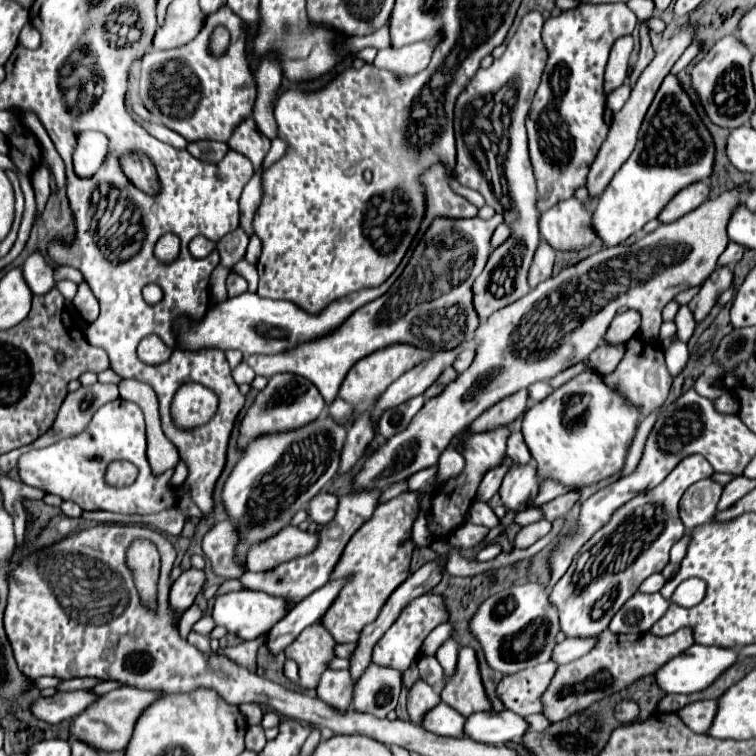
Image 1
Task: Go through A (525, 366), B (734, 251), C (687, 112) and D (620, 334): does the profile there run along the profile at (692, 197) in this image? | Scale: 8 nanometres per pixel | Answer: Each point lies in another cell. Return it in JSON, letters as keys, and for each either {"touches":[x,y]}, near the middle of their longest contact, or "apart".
{"A":{"touches":[686,213]},"B":"apart","C":{"touches":[678,191]},"D":"apart"}

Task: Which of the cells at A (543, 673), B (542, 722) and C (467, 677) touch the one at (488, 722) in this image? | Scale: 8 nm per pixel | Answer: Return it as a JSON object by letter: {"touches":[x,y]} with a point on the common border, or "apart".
{"A":{"touches":[516,713]},"B":{"touches":[528,723]},"C":{"touches":[479,711]}}

